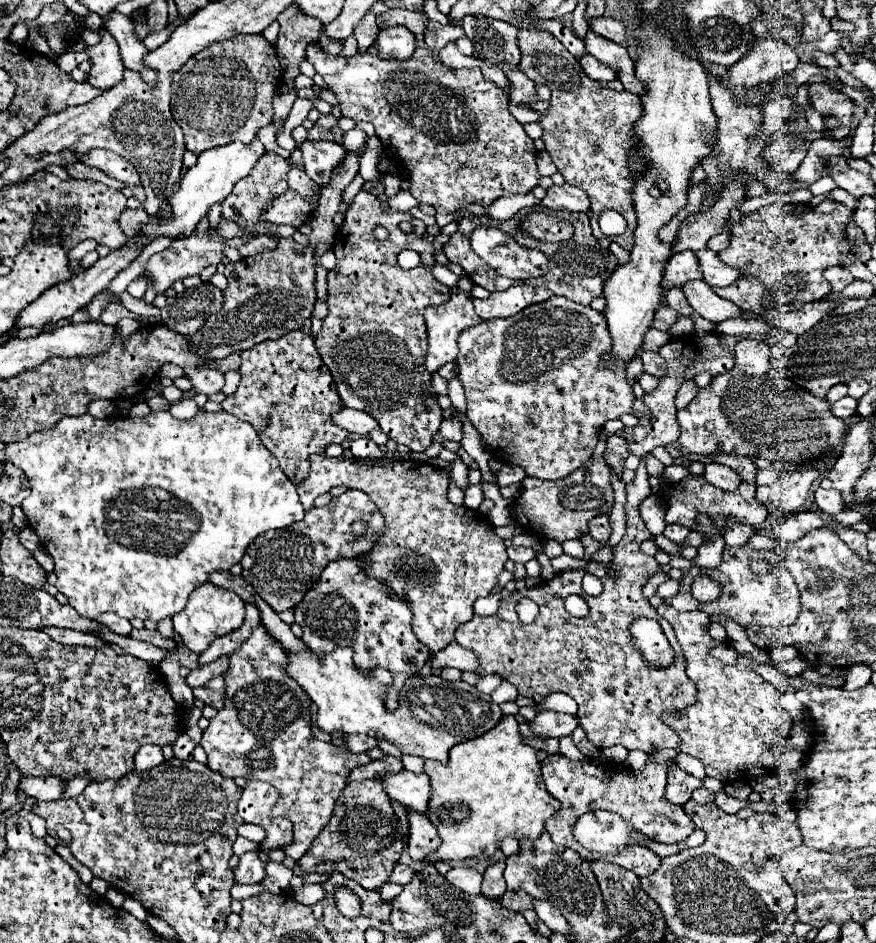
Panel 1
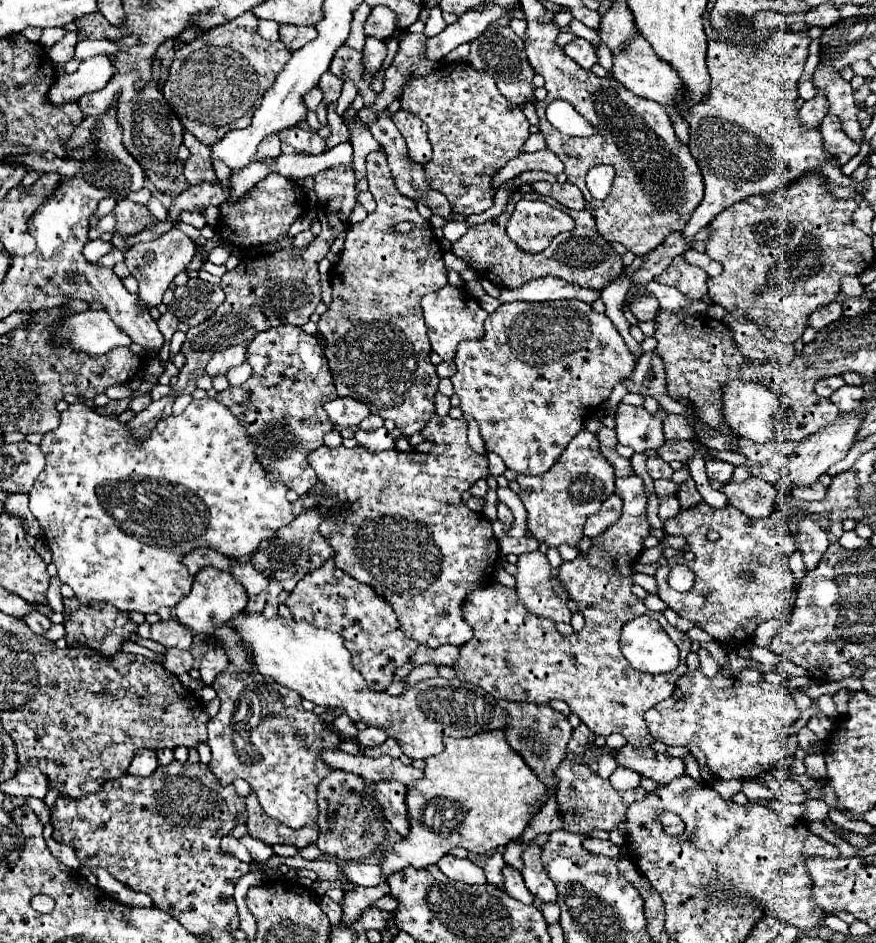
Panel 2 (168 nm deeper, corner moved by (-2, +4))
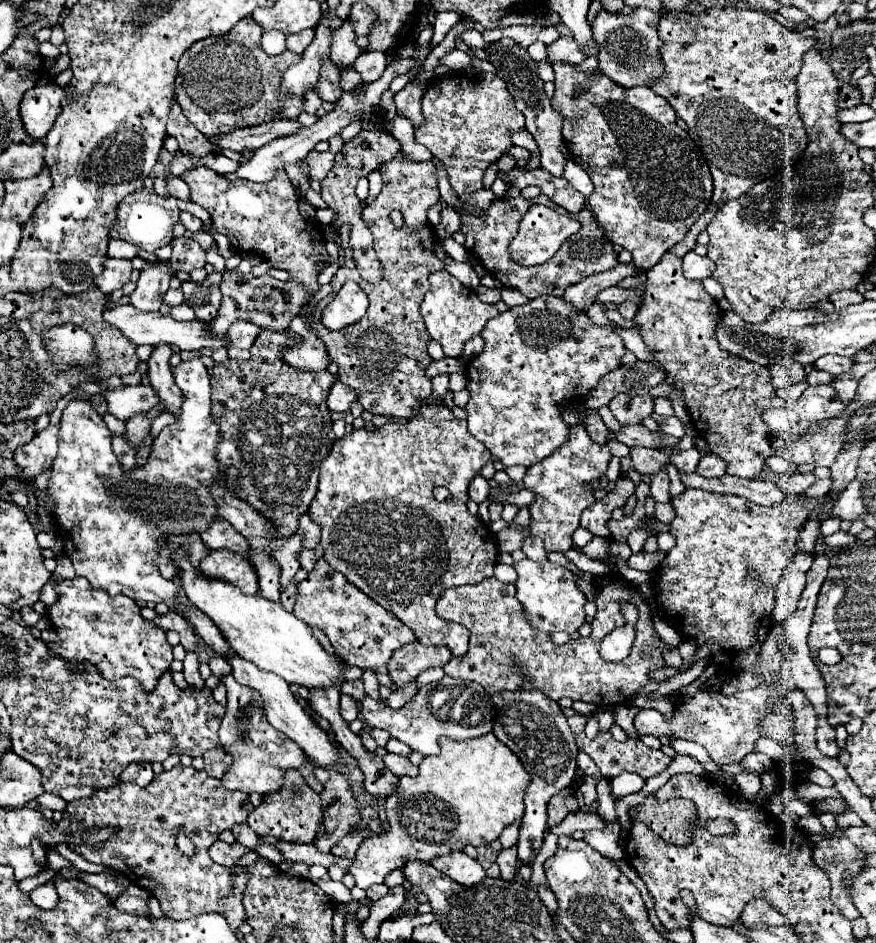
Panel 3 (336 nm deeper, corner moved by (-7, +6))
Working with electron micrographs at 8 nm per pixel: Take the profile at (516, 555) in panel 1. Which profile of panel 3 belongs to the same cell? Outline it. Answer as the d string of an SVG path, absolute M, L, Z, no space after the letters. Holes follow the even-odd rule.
M529 536L529 538L523 542L521 550L525 552L525 556L527 556L529 560L535 560L535 562L543 562L543 560L547 560L547 550L545 550L541 538Z

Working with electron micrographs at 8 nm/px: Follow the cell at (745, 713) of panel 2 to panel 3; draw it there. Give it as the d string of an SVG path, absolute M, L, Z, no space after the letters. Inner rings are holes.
M757 686L753 690L739 692L735 696L723 696L721 692L699 692L687 702L675 706L673 720L667 722L657 710L653 708L639 708L635 716L635 728L639 734L653 734L653 736L677 736L685 740L693 740L701 744L713 758L715 764L739 764L749 752L755 748L755 740L759 738L759 724L765 716L773 712L787 712L789 700L783 696L779 698L771 710L767 710L767 698L771 694L771 686Z

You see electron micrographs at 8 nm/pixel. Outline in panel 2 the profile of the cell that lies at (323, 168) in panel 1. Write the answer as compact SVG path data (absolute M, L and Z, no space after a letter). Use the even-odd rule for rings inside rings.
M290 128L280 134L280 140L294 146L298 154L304 156L316 156L316 148L326 148L326 142L312 130L302 130L302 128Z

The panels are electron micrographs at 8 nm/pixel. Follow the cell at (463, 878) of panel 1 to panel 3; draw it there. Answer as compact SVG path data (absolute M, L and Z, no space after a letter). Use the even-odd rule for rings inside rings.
M451 852L439 858L433 858L429 864L433 864L439 872L447 874L449 878L453 878L455 882L463 884L463 886L471 886L477 884L485 878L485 870L483 866L469 858L465 852Z

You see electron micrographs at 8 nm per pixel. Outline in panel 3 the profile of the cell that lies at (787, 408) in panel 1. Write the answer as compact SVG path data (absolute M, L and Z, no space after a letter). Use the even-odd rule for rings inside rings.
M655 412L651 414L651 418L659 424L659 428L665 432L665 434L671 434L671 436L677 436L677 438L683 438L683 424L677 416L669 416L669 418L663 418L663 416L657 416Z

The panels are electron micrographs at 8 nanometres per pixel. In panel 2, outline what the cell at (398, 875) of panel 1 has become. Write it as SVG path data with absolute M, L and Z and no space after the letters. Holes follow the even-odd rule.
M348 862L348 864L342 864L342 870L350 882L360 884L360 886L378 886L378 884L386 882L386 876L378 864Z

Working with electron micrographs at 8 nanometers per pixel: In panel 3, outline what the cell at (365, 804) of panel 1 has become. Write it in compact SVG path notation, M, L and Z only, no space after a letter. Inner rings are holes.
M315 768L315 776L325 786L325 790L321 792L325 834L321 838L317 838L313 844L321 852L329 854L331 848L351 828L355 828L361 822L361 818L359 818L359 810L357 810L353 792L349 788L349 782L347 782L347 778L343 774L327 772L325 768Z

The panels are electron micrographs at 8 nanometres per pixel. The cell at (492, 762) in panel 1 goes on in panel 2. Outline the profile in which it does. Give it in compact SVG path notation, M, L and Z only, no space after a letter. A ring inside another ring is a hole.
M492 730L492 732L482 732L482 734L476 734L476 736L470 736L470 738L444 738L444 746L446 750L438 756L430 756L426 760L426 768L424 768L424 778L422 780L416 780L412 784L408 784L408 792L406 792L406 806L408 806L408 812L410 812L410 834L400 842L400 844L394 844L394 848L390 852L384 854L384 860L382 860L382 870L386 876L406 868L406 866L414 866L414 868L426 868L430 864L436 864L442 856L446 856L452 848L466 848L468 852L474 852L474 854L486 854L486 852L492 852L496 850L498 846L506 846L510 840L518 840L526 826L530 824L530 818L532 818L532 806L546 794L546 786L538 780L538 776L534 776L534 772L530 772L530 766L526 764L526 760L522 760L522 756L518 752L512 752L506 736L504 736L504 730Z

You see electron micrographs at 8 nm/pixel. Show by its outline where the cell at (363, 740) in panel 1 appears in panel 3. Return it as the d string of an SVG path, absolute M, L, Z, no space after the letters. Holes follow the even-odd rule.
M341 694L341 704L339 704L339 708L341 708L341 714L343 714L343 718L345 718L347 722L355 720L357 714L359 714L357 702L355 702L351 696L347 696L347 694Z

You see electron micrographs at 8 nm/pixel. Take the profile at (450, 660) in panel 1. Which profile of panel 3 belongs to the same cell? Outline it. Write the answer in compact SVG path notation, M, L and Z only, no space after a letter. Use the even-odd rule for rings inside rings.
M411 642L391 656L387 664L389 676L395 688L403 688L423 670L433 666L445 666L451 660L451 650L447 646L423 646L421 642Z

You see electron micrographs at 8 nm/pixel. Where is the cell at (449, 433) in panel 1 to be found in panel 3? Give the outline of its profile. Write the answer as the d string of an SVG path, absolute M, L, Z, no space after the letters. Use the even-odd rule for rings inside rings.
M441 374L441 376L435 376L433 380L433 394L437 396L437 402L441 404L443 402L443 394L449 390L449 374Z

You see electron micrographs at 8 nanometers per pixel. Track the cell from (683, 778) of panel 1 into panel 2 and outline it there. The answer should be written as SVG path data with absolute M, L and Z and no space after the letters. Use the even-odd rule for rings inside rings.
M626 744L620 748L618 766L632 768L642 776L652 776L660 786L670 784L678 776L686 774L686 764L680 758L672 758L668 754L658 754L650 748L634 748Z

